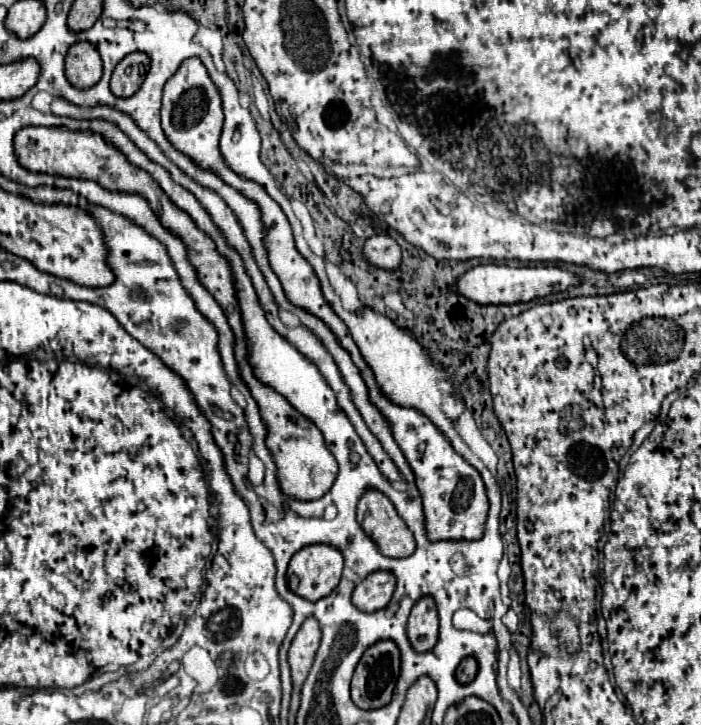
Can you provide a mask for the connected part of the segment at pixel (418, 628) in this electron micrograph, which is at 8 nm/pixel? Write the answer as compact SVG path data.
M424 595L412 607L408 619L408 639L416 651L430 651L438 639L438 611L430 595Z

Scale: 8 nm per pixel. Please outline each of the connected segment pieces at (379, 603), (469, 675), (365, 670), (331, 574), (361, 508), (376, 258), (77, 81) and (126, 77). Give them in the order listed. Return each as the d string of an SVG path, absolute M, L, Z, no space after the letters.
M374 571L366 579L358 581L352 593L352 603L360 611L372 613L388 605L394 589L396 589L396 577L392 571Z
M466 657L466 659L460 661L460 665L458 665L458 669L456 669L456 679L458 679L460 683L470 683L470 681L476 677L476 673L478 673L478 663L476 663L476 659L474 659L474 657Z
M384 639L368 647L352 677L352 701L360 709L380 709L392 699L400 675L400 649Z
M324 543L302 547L288 565L288 585L308 601L318 601L332 593L344 569L340 549Z
M368 489L358 501L358 523L388 557L406 557L416 543L392 501L376 489Z
M374 235L366 239L364 257L382 269L396 269L400 265L400 247L388 235Z
M88 41L74 43L66 55L66 77L74 87L86 89L100 81L102 77L102 59L96 47Z
M136 51L136 53L130 53L126 55L114 69L114 75L110 79L110 89L114 95L118 97L130 97L134 95L142 81L144 81L144 75L148 73L148 67L150 67L150 59L146 53L142 51Z

